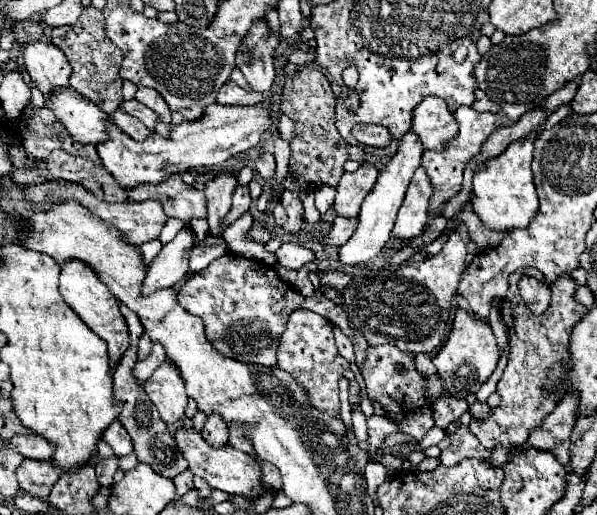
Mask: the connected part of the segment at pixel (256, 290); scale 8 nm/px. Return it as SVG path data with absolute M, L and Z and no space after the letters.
M225 254L213 260L209 268L197 274L191 274L189 280L181 286L177 298L179 298L179 304L187 312L199 316L205 322L207 340L227 358L233 358L245 364L261 364L261 366L271 366L271 368L277 366L277 346L285 332L287 318L291 312L305 308L305 310L313 310L325 316L339 330L343 330L343 334L349 336L355 346L355 356L357 356L355 362L357 364L365 362L365 352L369 344L363 340L363 336L357 336L351 330L341 304L335 304L321 292L315 292L309 298L301 296L295 288L283 282L271 266L263 262L249 260L237 254Z

